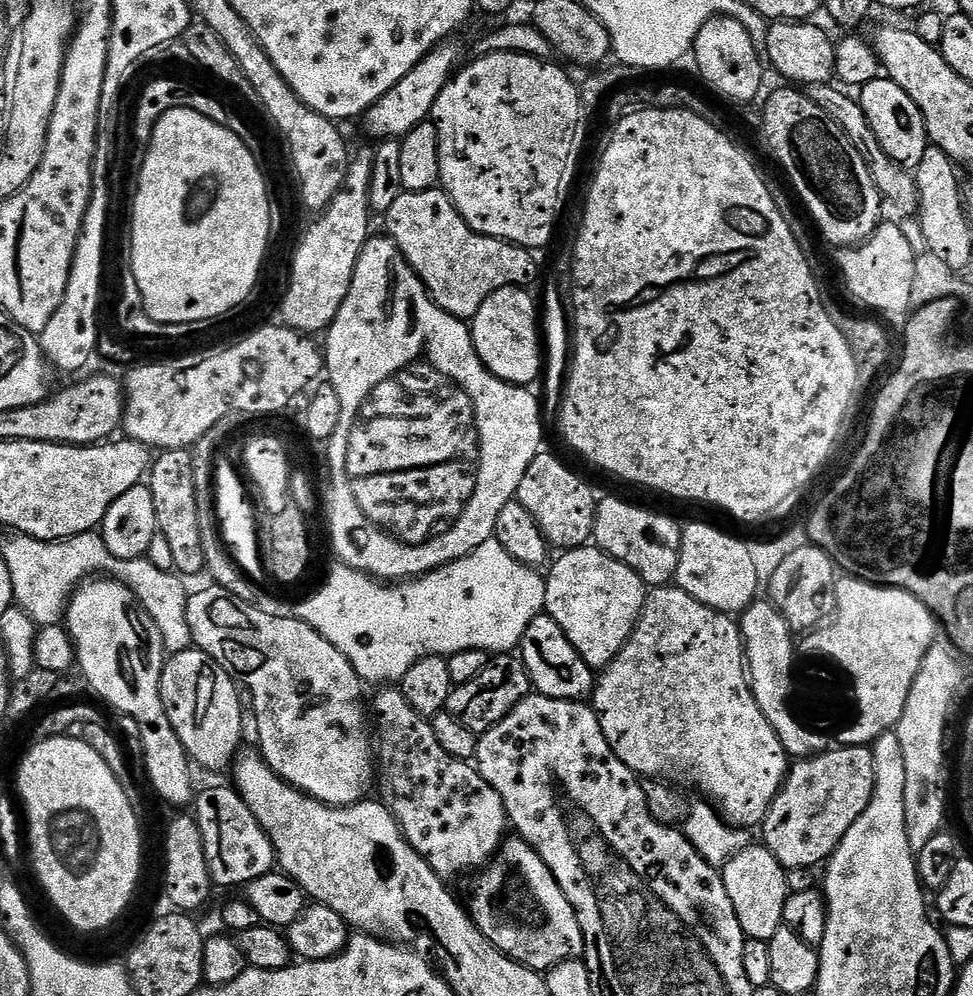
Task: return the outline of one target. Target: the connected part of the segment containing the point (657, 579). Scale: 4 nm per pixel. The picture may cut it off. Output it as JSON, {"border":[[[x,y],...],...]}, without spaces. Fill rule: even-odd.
{"border":[[[601,499],[596,505],[595,547],[634,570],[648,586],[668,586],[676,579],[680,561],[681,525],[668,516],[635,508],[624,500]]]}

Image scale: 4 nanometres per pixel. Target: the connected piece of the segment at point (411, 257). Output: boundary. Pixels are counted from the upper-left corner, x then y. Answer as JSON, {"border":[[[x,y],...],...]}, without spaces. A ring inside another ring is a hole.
{"border":[[[439,187],[421,192],[401,191],[400,196],[394,198],[394,206],[390,206],[386,220],[388,220],[387,235],[397,244],[406,262],[424,283],[425,290],[434,303],[465,322],[471,321],[472,316],[478,314],[478,306],[482,306],[482,302],[486,302],[486,298],[490,298],[494,290],[531,285],[531,280],[540,272],[535,258],[532,257],[535,255],[529,249],[519,248],[517,244],[507,244],[504,240],[475,232],[461,218],[459,210],[452,205],[447,192]]]}

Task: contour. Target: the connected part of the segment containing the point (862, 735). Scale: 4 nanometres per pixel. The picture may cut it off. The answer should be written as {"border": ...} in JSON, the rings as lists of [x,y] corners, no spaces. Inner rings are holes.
{"border":[[[851,578],[846,584],[841,584],[837,580],[834,615],[827,626],[817,627],[809,635],[813,636],[809,638],[808,644],[814,651],[821,652],[821,657],[836,656],[837,662],[845,664],[846,670],[852,672],[854,686],[860,688],[862,719],[852,731],[839,730],[841,745],[870,746],[884,732],[895,729],[899,719],[902,718],[910,688],[914,685],[915,676],[922,666],[923,659],[933,644],[937,643],[936,628],[938,632],[938,621],[930,609],[901,588],[870,584],[866,580],[855,578]]]}

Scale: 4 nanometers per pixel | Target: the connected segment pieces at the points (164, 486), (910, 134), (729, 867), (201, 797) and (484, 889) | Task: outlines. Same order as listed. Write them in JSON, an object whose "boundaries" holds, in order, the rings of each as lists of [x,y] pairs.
{"boundaries":[[[[169,448],[151,461],[146,486],[154,498],[154,514],[158,532],[165,536],[174,557],[174,569],[181,577],[196,576],[206,568],[206,550],[202,550],[202,530],[198,518],[194,486],[192,452],[186,448]]],[[[877,78],[859,89],[858,99],[866,114],[866,122],[874,138],[878,138],[884,153],[901,168],[916,169],[924,161],[930,141],[924,125],[924,116],[918,106],[914,106],[910,94],[906,94],[906,90],[902,90],[902,86],[898,86],[893,80]]],[[[763,846],[741,848],[736,855],[724,861],[722,875],[726,894],[730,894],[734,914],[738,914],[745,937],[749,940],[772,940],[784,924],[783,908],[789,896],[788,873],[778,858]]],[[[235,787],[204,788],[194,796],[194,819],[200,828],[204,853],[213,885],[232,888],[235,884],[247,886],[254,878],[262,878],[277,867],[276,850],[266,830],[246,806]]],[[[505,839],[491,864],[476,878],[472,897],[466,900],[466,911],[481,934],[499,952],[541,974],[564,960],[583,957],[584,935],[576,911],[570,906],[566,894],[562,894],[546,862],[542,862],[538,853],[524,840]]]]}

